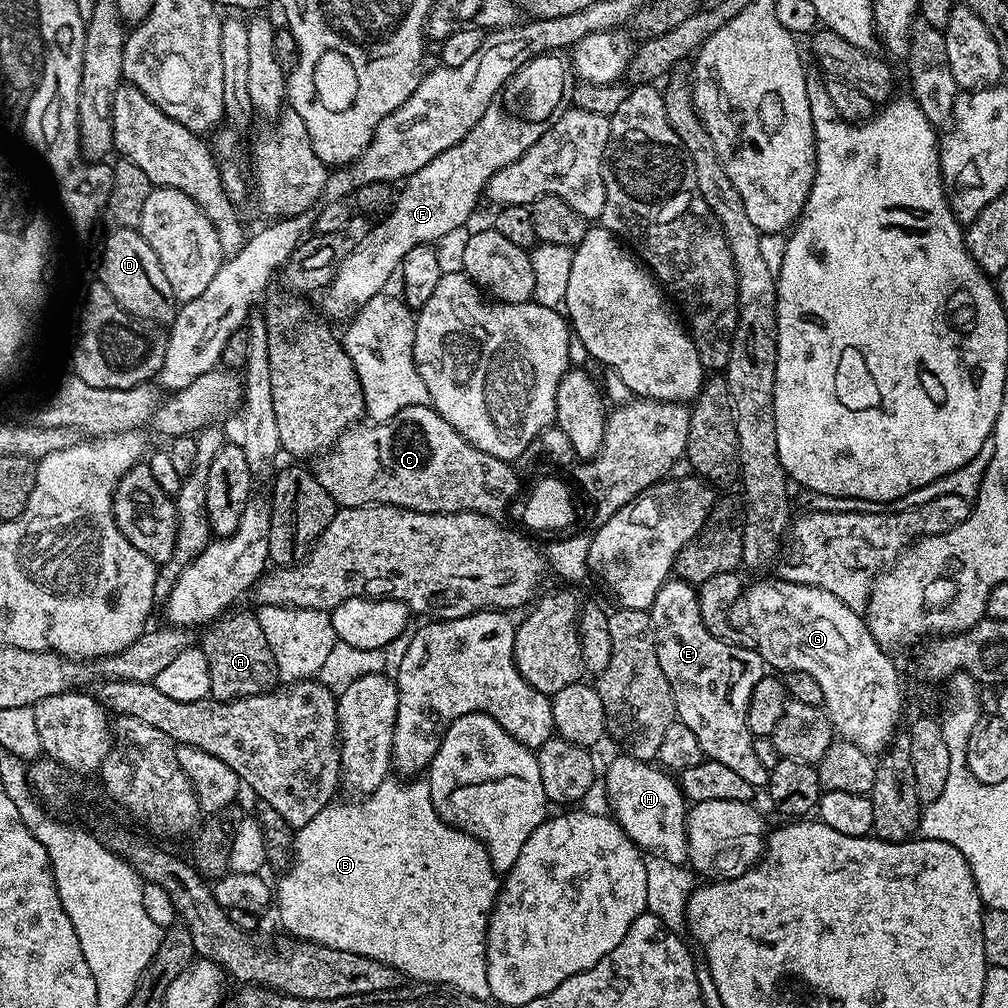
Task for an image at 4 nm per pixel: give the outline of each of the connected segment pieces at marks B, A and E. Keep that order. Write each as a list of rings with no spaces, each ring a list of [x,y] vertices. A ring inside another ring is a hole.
[[[389,778],[382,781],[374,789],[374,791],[367,793],[363,798],[356,798],[356,801],[352,805],[339,804],[339,802],[333,802],[326,805],[318,814],[314,814],[314,818],[310,818],[310,822],[306,822],[306,826],[295,829],[294,839],[292,842],[292,854],[290,857],[290,863],[287,865],[284,877],[280,881],[275,881],[274,884],[274,909],[280,915],[280,924],[285,928],[289,937],[295,938],[301,942],[307,942],[309,944],[321,944],[327,948],[333,948],[334,950],[346,950],[350,954],[362,954],[366,958],[374,958],[378,962],[382,962],[386,966],[390,966],[394,970],[398,970],[401,977],[410,979],[412,982],[419,982],[424,986],[443,986],[448,990],[455,990],[466,994],[470,998],[478,998],[479,1000],[487,1001],[490,997],[490,978],[486,978],[486,938],[488,937],[488,920],[492,916],[492,907],[496,905],[496,895],[500,893],[500,885],[502,883],[501,877],[494,870],[494,866],[490,862],[490,854],[486,850],[486,846],[478,838],[474,838],[470,834],[466,834],[460,828],[455,828],[453,824],[447,824],[443,818],[436,813],[434,806],[432,805],[432,799],[430,798],[430,790],[428,789],[428,781],[424,778]]]
[[[255,611],[235,612],[217,619],[205,631],[209,632],[205,634],[204,641],[202,641],[206,662],[210,666],[210,690],[213,700],[238,700],[242,696],[257,696],[263,692],[273,691],[278,684],[274,654],[271,652],[270,642],[267,640],[265,625],[258,622]]]
[[[669,578],[665,581],[654,598],[650,615],[656,635],[658,666],[662,666],[666,682],[670,682],[677,721],[690,726],[707,759],[722,762],[722,766],[735,770],[741,778],[746,778],[746,782],[752,784],[753,789],[763,789],[768,783],[769,768],[762,766],[758,754],[754,754],[754,737],[748,728],[748,707],[750,694],[754,694],[754,686],[758,686],[758,682],[766,675],[764,659],[755,647],[737,646],[714,638],[714,634],[706,630],[706,622],[702,622],[702,610],[698,610],[697,589],[682,579]]]

